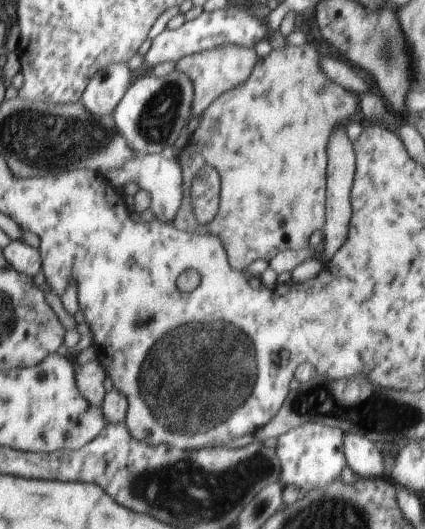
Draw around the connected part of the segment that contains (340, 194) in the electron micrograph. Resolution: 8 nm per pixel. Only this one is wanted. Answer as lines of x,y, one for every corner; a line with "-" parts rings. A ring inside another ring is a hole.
336,125
334,139
330,139
330,223
325,223
323,230
324,251
321,254
321,259
325,264
349,239
349,229
353,219
350,189
352,189
352,179
354,179
354,163
357,163
354,148
352,141
346,135
346,125

